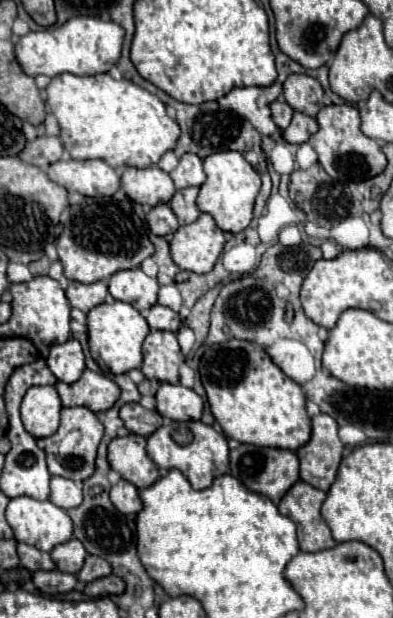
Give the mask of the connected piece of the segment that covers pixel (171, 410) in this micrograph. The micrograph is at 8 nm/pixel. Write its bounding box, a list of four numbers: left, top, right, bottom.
[155,382,203,420]

